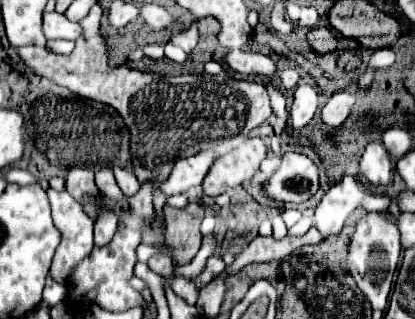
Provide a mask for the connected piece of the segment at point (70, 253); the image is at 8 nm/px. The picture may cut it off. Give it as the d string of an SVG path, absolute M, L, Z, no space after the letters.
M47 190L47 196L49 196L49 202L51 202L51 210L53 210L53 222L57 224L57 228L63 234L61 244L59 244L55 256L53 256L49 276L59 284L67 284L69 282L69 272L73 272L73 268L77 268L77 264L81 264L81 260L85 256L89 256L89 252L93 250L93 220L89 216L85 216L81 204L75 202L67 192Z

